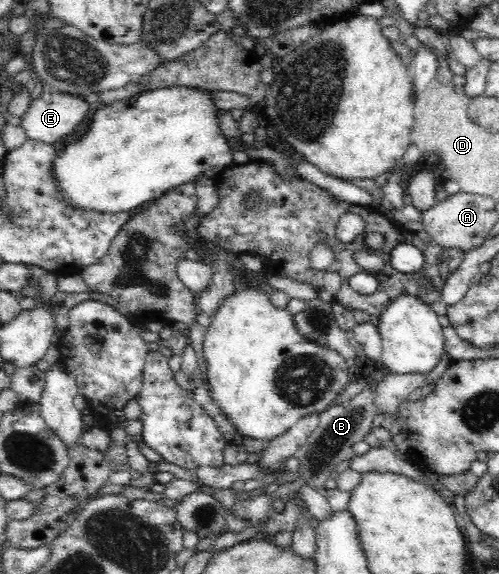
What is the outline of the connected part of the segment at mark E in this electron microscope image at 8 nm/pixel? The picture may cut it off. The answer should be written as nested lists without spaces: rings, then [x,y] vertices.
[[[46,89],[21,117],[27,139],[54,145],[73,134],[90,110],[84,99]]]

